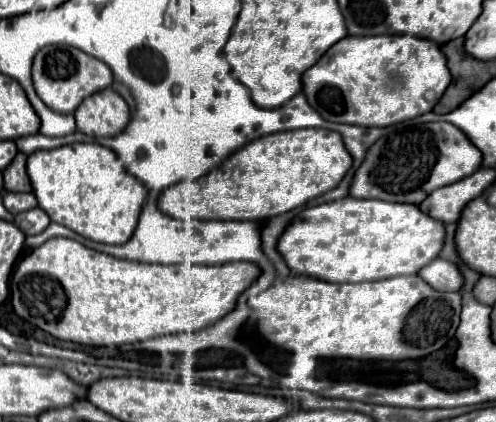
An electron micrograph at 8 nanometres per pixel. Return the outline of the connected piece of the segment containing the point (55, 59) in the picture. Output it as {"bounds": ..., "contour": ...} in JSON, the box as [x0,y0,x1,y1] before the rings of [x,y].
{"bounds":[32,46,112,114],"contour":[[[44,46],[34,56],[32,82],[34,82],[36,94],[50,110],[54,110],[58,114],[72,114],[86,96],[90,96],[102,88],[108,88],[112,84],[112,72],[104,62],[100,62],[98,58],[94,58],[90,54],[84,54],[78,48]]]}

